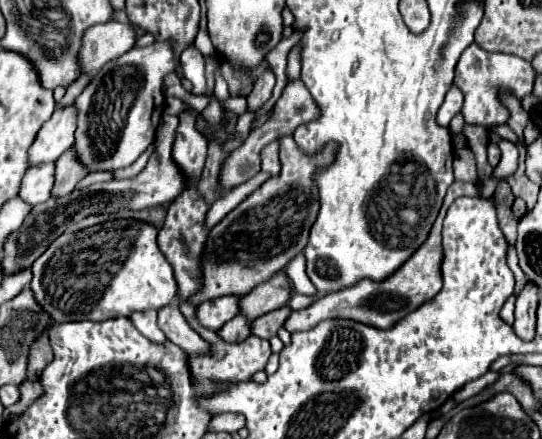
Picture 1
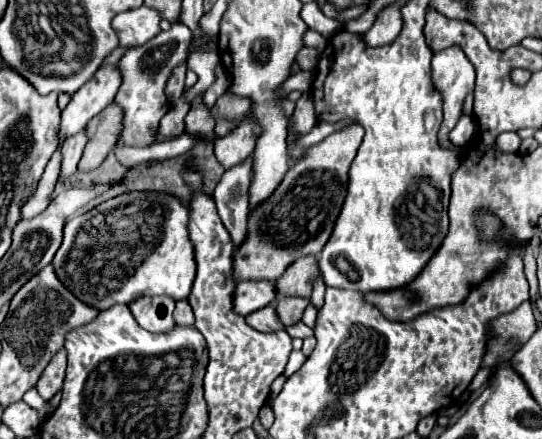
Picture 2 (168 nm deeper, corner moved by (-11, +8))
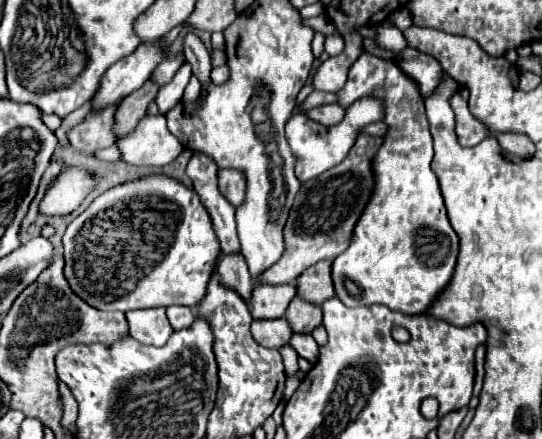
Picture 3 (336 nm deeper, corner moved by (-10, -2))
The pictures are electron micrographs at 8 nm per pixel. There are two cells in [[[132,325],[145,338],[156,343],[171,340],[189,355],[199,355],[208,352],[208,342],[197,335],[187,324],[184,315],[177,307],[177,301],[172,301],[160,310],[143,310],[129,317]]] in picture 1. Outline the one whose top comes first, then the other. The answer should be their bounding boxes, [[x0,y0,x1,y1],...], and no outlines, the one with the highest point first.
[[157,300,208,355],[129,309,167,343]]

